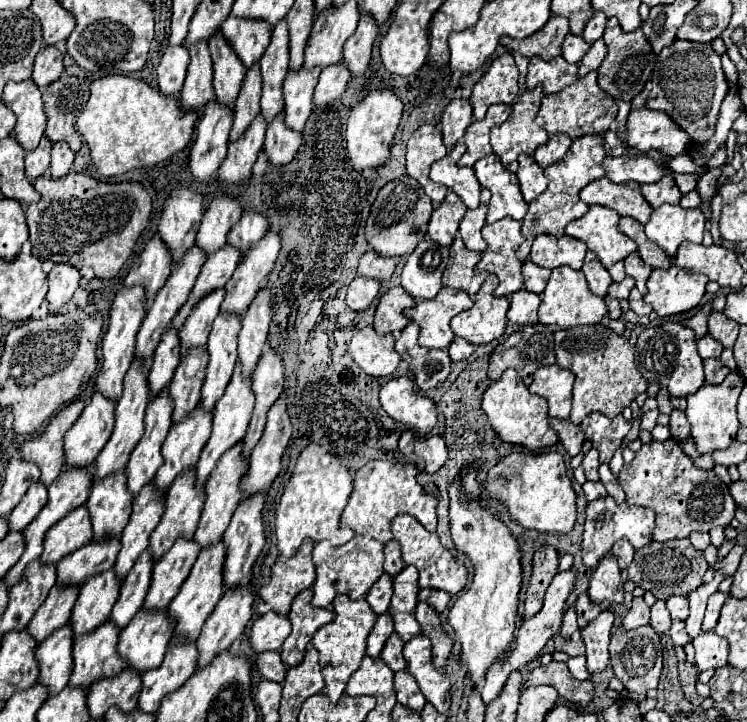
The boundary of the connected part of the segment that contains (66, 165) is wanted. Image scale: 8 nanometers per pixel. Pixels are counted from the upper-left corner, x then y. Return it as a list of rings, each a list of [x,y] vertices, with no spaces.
[[[54,143],[52,147],[52,163],[50,163],[50,177],[60,179],[64,177],[74,163],[74,153],[66,143]]]

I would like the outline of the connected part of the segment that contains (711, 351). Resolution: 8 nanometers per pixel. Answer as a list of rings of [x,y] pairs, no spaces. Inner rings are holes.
[[[704,335],[704,337],[698,341],[698,353],[702,355],[702,359],[708,359],[708,357],[720,359],[722,349],[724,349],[722,343],[718,343],[712,335]]]

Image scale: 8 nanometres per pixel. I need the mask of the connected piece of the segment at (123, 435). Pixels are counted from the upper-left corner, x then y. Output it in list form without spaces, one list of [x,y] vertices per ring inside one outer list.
[[[134,357],[128,375],[124,379],[124,393],[120,397],[120,401],[116,403],[116,425],[112,431],[112,437],[108,439],[108,443],[104,445],[104,449],[100,451],[100,455],[96,457],[94,463],[94,477],[102,479],[114,471],[122,471],[128,463],[128,457],[132,453],[132,449],[136,447],[136,443],[142,439],[144,435],[144,409],[148,405],[150,393],[148,393],[148,375],[146,375],[146,361],[142,357]]]

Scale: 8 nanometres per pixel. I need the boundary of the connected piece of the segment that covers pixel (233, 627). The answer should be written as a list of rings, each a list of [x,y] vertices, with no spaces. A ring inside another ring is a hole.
[[[238,585],[236,589],[226,589],[220,603],[206,619],[202,633],[196,639],[200,661],[198,667],[208,665],[222,649],[230,647],[244,631],[252,617],[254,593],[250,585]]]

